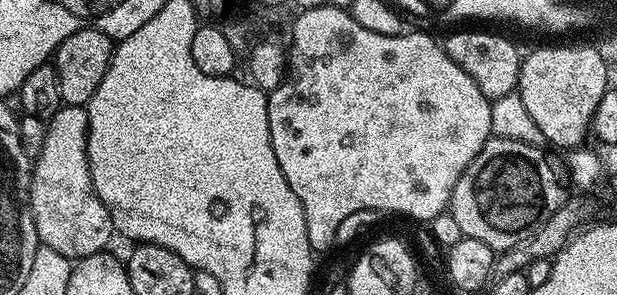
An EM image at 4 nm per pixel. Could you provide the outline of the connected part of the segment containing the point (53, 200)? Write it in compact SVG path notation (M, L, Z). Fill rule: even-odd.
M62 106L51 120L47 121L46 142L42 150L34 157L32 166L32 188L28 192L28 202L32 205L32 217L36 232L43 247L58 250L67 260L77 261L95 252L105 251L109 247L114 229L112 216L92 185L90 166L88 165L88 109L84 106Z

